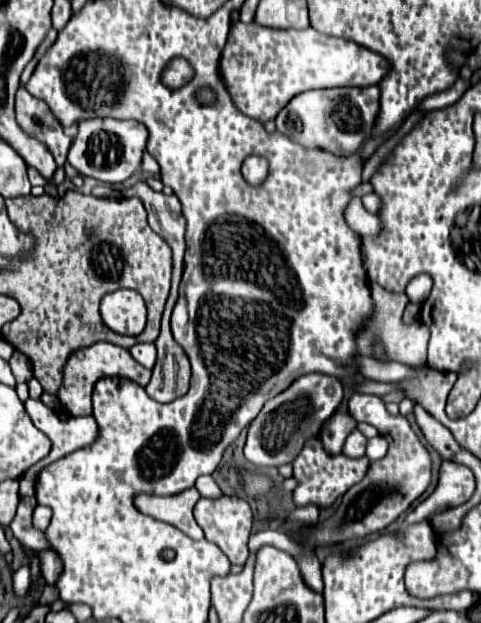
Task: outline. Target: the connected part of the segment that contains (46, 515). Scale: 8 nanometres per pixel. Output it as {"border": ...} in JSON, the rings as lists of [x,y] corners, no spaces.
{"border":[[[38,506],[34,508],[34,514],[32,514],[32,524],[36,530],[46,530],[50,522],[50,512],[46,510],[46,506]]]}

